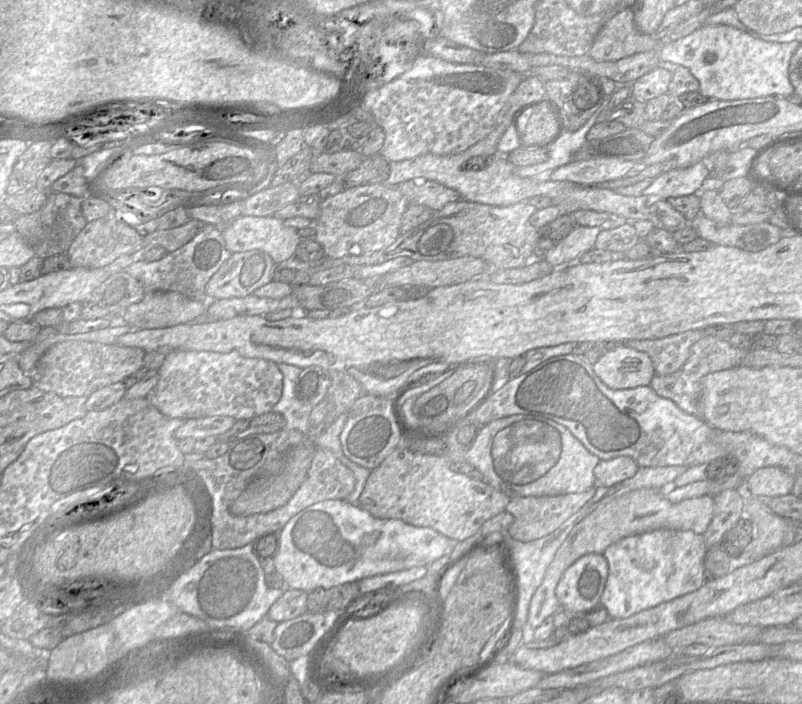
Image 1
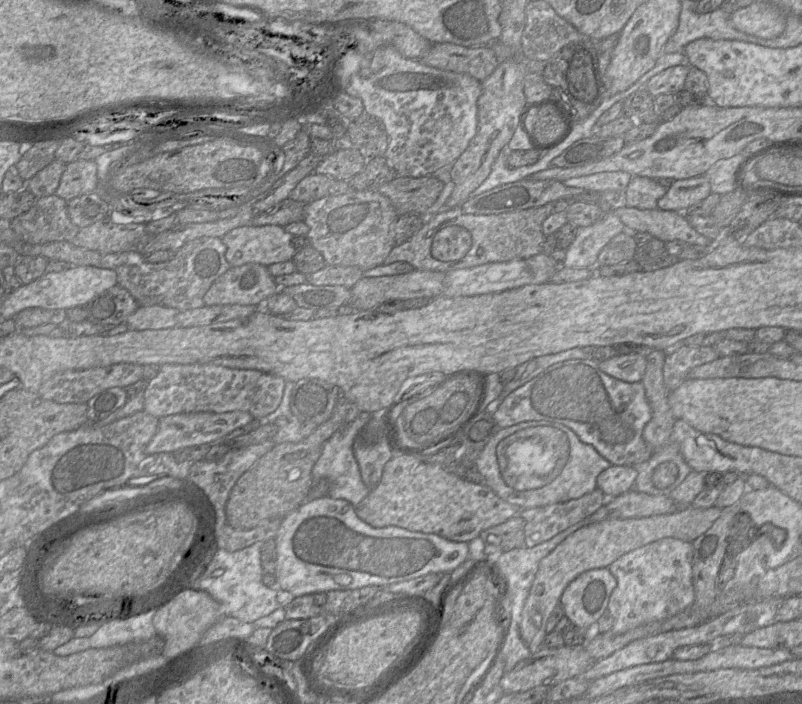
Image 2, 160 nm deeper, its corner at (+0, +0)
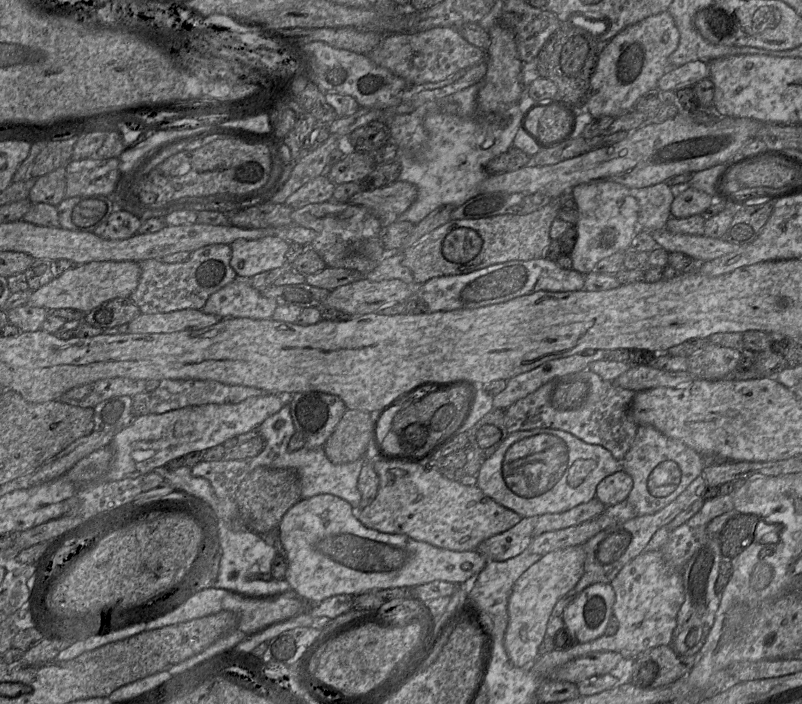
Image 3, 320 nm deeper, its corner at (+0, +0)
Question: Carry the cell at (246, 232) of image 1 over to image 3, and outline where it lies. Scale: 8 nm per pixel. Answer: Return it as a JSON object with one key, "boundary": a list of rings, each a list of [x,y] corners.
{"boundary":[[[283,235],[255,240],[237,239],[230,244],[230,265],[241,279],[279,268],[287,262],[290,242]]]}

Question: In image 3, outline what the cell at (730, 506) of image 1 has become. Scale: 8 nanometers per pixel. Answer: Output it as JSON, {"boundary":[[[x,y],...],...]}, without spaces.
{"boundary":[[[718,533],[708,534],[708,541],[690,558],[683,570],[684,602],[678,612],[671,647],[680,655],[695,655],[702,648],[712,628],[722,593],[716,592],[721,551]]]}

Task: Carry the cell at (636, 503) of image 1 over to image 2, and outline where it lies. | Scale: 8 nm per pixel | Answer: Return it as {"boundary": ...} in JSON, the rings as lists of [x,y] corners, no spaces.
{"boundary":[[[715,505],[704,509],[689,506],[668,514],[630,519],[606,519],[579,528],[539,563],[522,610],[520,636],[523,642],[530,648],[531,653],[542,646],[547,634],[548,618],[553,609],[560,604],[565,588],[581,573],[591,569],[608,568],[622,555],[660,539],[676,538],[692,543],[712,526],[720,514],[721,509]]]}

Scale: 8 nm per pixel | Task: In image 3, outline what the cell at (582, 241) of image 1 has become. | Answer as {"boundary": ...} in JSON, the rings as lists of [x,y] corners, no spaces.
{"boundary":[[[599,181],[575,186],[571,195],[579,212],[575,227],[578,239],[570,253],[573,270],[586,275],[594,271],[596,264],[614,253],[627,252],[633,238],[642,230],[639,227],[639,205],[631,189],[614,181]]]}

